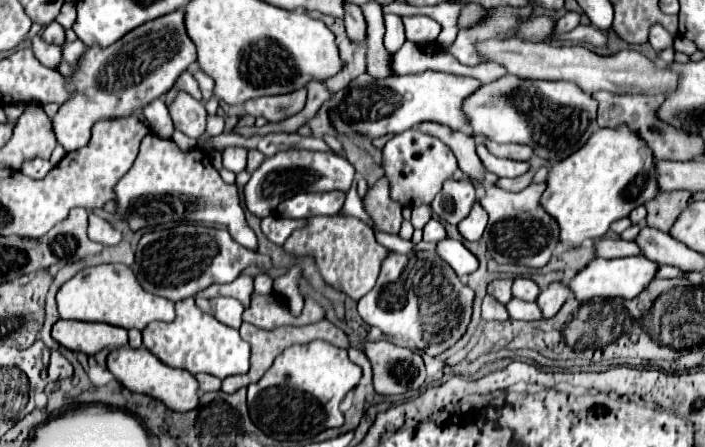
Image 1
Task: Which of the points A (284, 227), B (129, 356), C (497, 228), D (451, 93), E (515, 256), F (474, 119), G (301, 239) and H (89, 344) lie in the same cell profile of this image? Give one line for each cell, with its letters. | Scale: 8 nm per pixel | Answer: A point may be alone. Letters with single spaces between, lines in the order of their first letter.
A
B
C E
D
F
G
H

